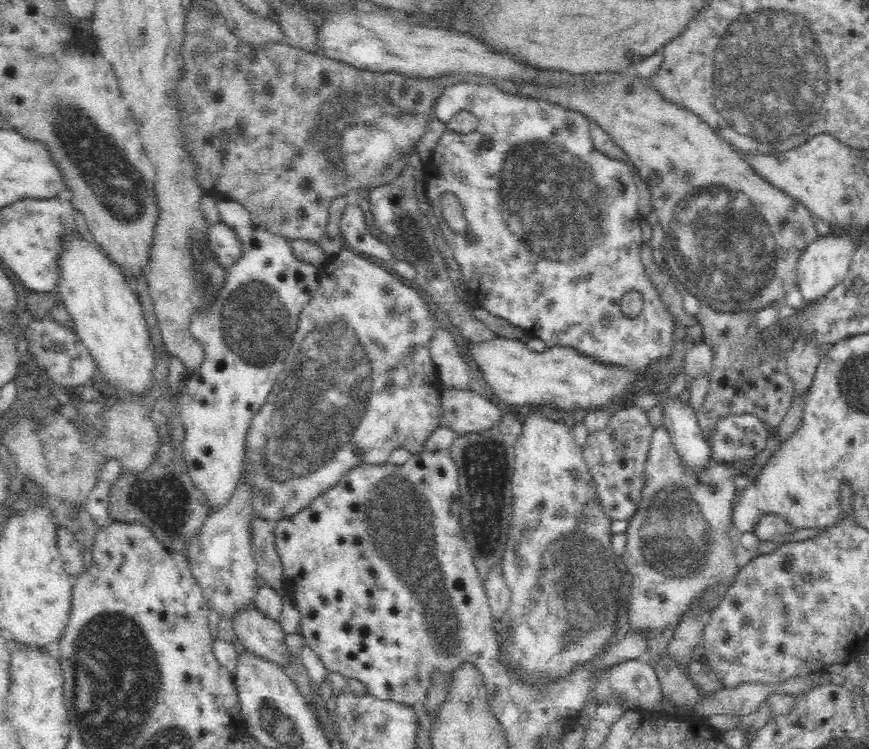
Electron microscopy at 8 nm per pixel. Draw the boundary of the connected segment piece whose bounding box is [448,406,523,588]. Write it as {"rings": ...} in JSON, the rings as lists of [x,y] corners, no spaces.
{"rings":[[[501,406],[500,416],[494,424],[456,436],[448,450],[459,476],[459,526],[462,527],[462,538],[466,542],[466,550],[472,555],[478,579],[484,588],[489,572],[494,567],[502,567],[505,562],[514,504],[514,442],[523,424],[516,412],[502,412],[502,408],[506,407]]]}

